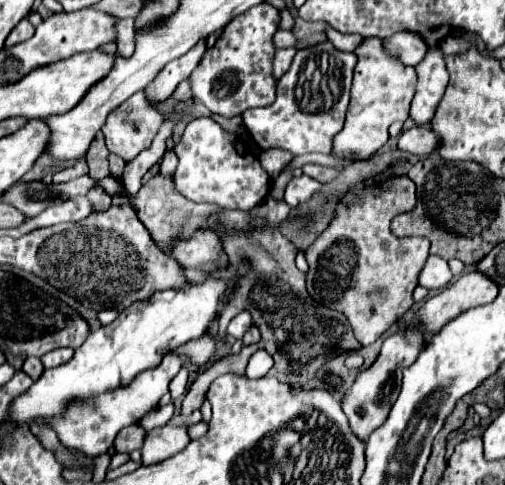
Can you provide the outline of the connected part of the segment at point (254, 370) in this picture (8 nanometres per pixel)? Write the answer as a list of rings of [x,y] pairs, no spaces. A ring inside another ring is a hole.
[[[259,349],[257,353],[251,355],[249,365],[247,365],[247,369],[245,369],[245,375],[247,375],[249,379],[257,379],[257,377],[267,375],[271,367],[273,367],[271,355],[269,355],[265,349]]]

